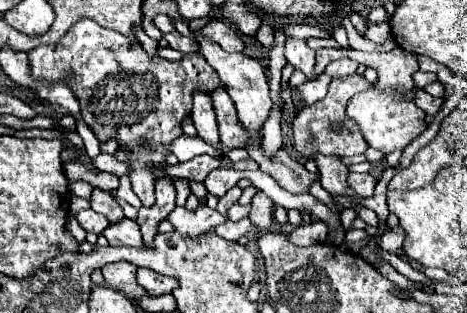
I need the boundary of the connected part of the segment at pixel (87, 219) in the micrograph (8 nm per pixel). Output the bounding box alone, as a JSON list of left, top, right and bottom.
[75,208,109,234]

